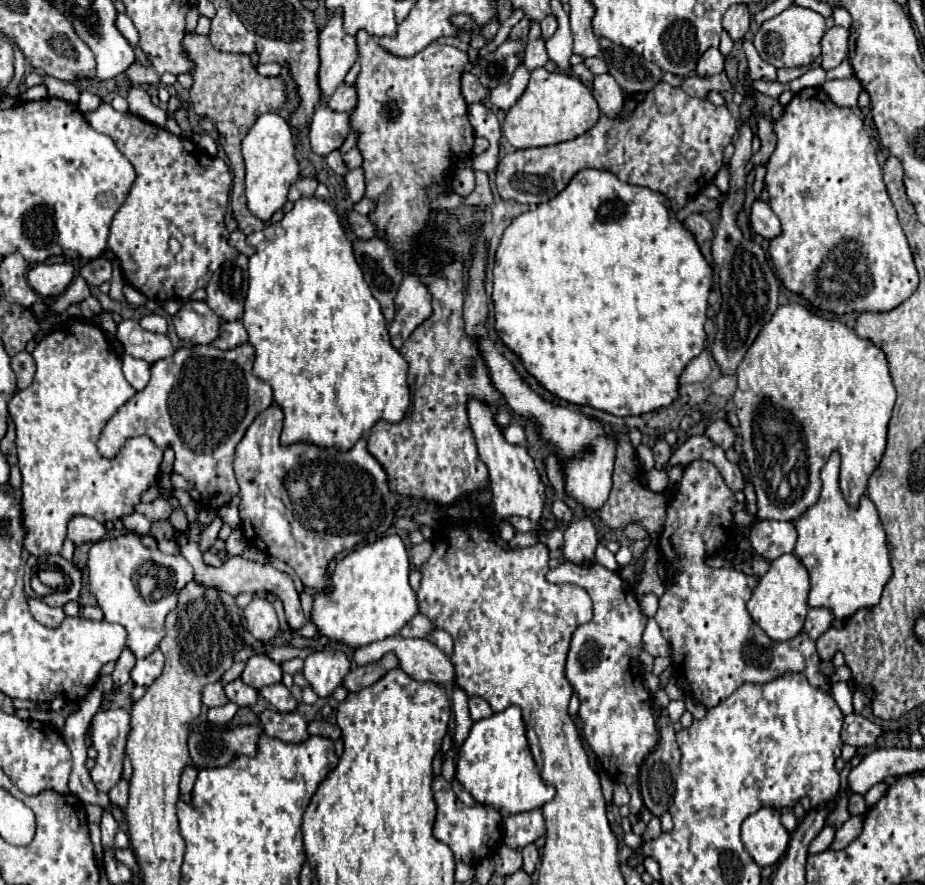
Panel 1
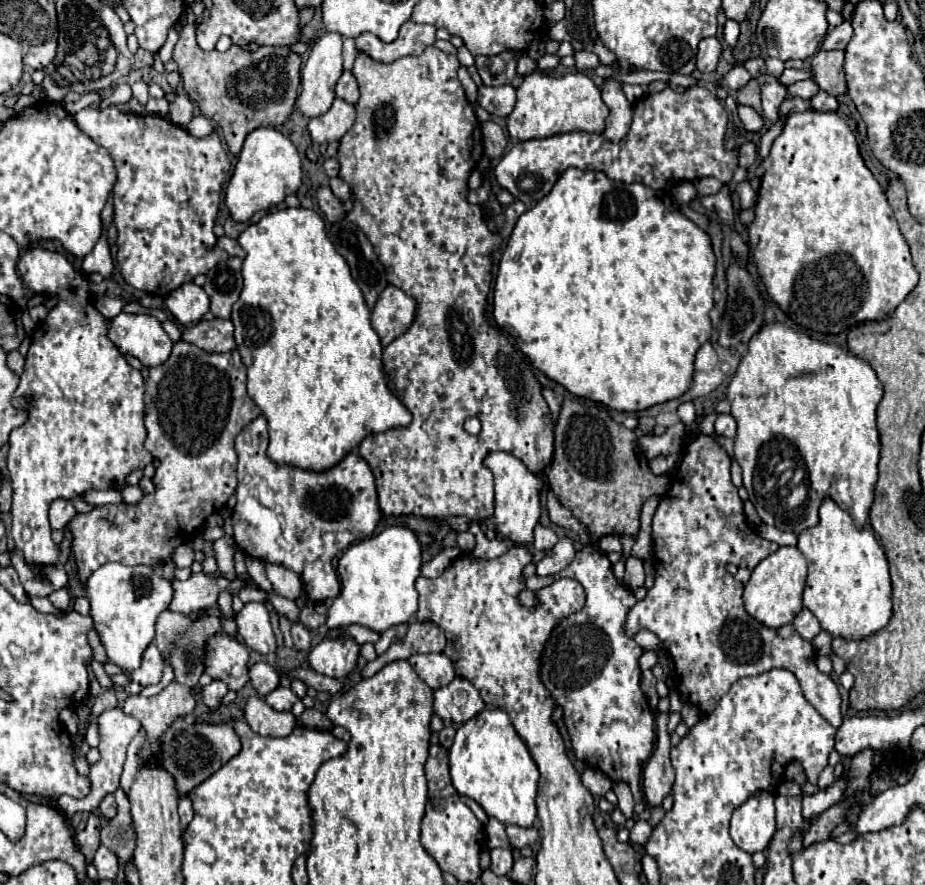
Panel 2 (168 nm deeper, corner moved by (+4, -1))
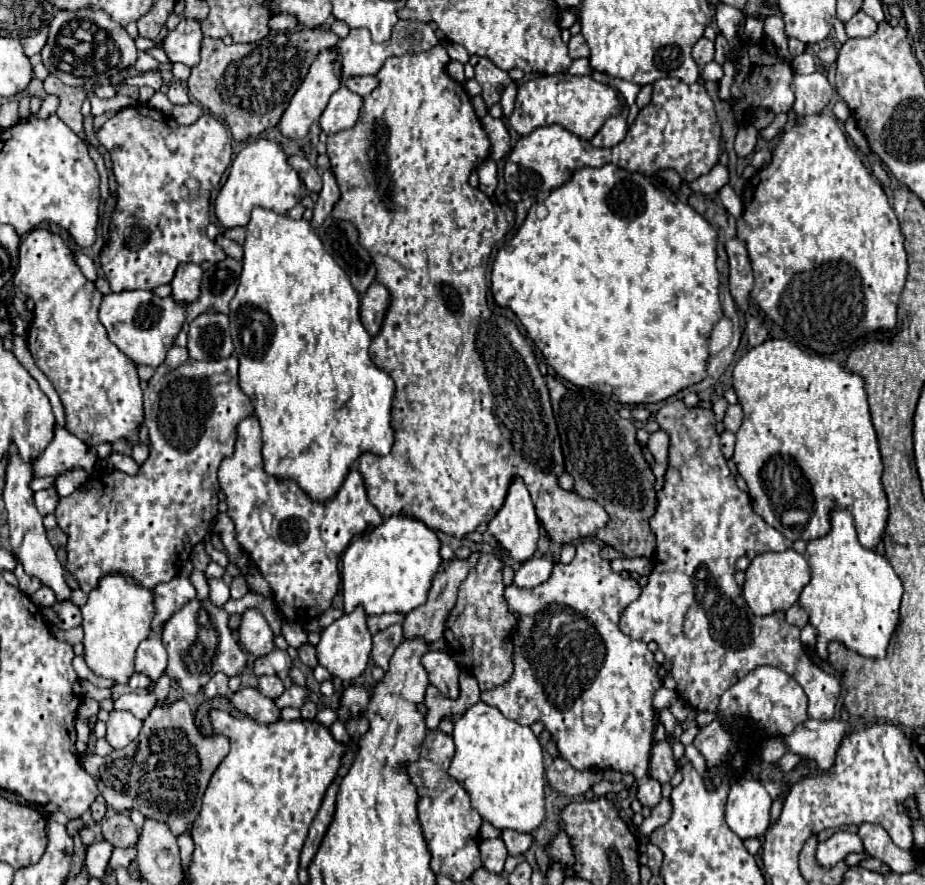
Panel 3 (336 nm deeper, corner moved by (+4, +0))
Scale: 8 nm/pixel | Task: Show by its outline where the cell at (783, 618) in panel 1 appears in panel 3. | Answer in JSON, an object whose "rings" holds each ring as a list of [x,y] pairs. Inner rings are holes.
{"rings":[[[795,550],[785,552],[765,552],[753,558],[751,566],[745,570],[743,598],[755,616],[767,616],[771,612],[785,612],[799,600],[799,592],[811,580],[811,568],[803,554]]]}

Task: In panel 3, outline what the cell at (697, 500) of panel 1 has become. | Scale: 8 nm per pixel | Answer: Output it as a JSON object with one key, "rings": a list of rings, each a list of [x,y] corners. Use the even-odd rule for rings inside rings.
{"rings":[[[673,400],[657,412],[657,424],[661,426],[661,430],[669,432],[671,446],[665,486],[657,494],[657,508],[649,520],[649,526],[657,536],[655,564],[647,586],[641,590],[641,596],[625,608],[619,620],[619,630],[635,640],[657,642],[659,650],[673,664],[671,674],[677,682],[679,698],[697,712],[715,712],[721,694],[739,678],[743,678],[757,666],[775,666],[793,676],[803,686],[809,698],[809,718],[831,720],[841,694],[839,680],[833,674],[823,672],[809,660],[799,640],[799,628],[787,624],[785,612],[755,616],[743,600],[741,588],[733,578],[737,558],[755,558],[757,554],[763,554],[767,550],[783,552],[791,548],[793,542],[775,528],[769,528],[763,518],[753,512],[751,498],[737,488],[737,482],[719,450],[719,434],[715,432],[711,410],[687,408],[681,400]]]}

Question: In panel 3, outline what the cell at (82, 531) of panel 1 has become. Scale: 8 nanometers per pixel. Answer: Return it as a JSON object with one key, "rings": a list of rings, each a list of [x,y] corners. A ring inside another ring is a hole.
{"rings":[[[55,488],[35,492],[35,504],[37,504],[37,510],[41,512],[41,516],[53,514],[57,508],[57,502],[59,502],[59,494]]]}

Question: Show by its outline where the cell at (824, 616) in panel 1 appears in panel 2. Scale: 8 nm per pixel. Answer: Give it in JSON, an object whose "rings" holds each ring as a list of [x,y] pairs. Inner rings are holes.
{"rings":[[[805,607],[795,615],[793,627],[797,629],[797,633],[799,633],[803,639],[809,639],[809,641],[821,631],[821,625],[819,625],[819,621],[815,619],[815,615],[813,615],[809,609],[805,609]]]}

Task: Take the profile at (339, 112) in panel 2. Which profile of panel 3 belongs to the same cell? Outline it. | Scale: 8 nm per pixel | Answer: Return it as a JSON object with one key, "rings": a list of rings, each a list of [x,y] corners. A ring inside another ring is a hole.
{"rings":[[[341,86],[329,100],[327,108],[323,110],[321,118],[319,118],[319,126],[321,130],[331,136],[335,132],[353,128],[357,118],[359,118],[359,110],[363,106],[363,98],[351,90],[347,90],[345,86]]]}

